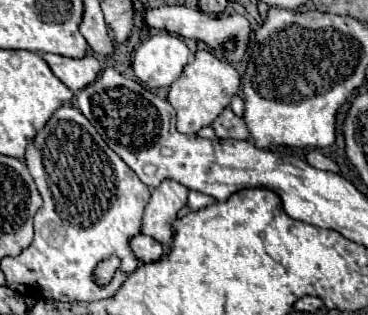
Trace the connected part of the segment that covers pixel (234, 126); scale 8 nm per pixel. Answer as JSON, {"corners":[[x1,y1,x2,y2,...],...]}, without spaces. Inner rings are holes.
{"corners":[[231,108,223,110,211,126,213,126,217,138,235,138,235,140,249,140,251,138,247,124,241,118,237,118]]}

